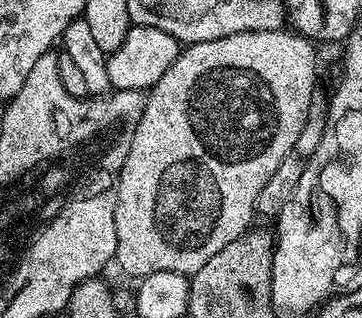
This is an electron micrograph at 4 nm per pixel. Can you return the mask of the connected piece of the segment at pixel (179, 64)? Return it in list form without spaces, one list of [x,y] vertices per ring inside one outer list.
[[[275,29],[274,31],[246,31],[226,35],[222,39],[203,41],[181,48],[178,59],[170,63],[166,75],[158,79],[156,86],[147,90],[144,98],[142,119],[138,119],[138,127],[134,131],[134,139],[130,139],[130,155],[126,155],[126,163],[120,172],[116,184],[116,206],[114,207],[114,231],[118,235],[116,244],[115,264],[120,264],[124,273],[129,273],[133,279],[146,275],[154,275],[154,271],[178,271],[185,275],[197,273],[210,255],[222,251],[226,243],[234,243],[242,234],[247,233],[253,224],[252,217],[256,213],[258,191],[266,187],[270,175],[278,171],[278,163],[286,159],[290,147],[298,135],[302,135],[302,127],[308,118],[308,108],[312,102],[316,89],[316,49],[311,40],[300,36],[295,31]]]

